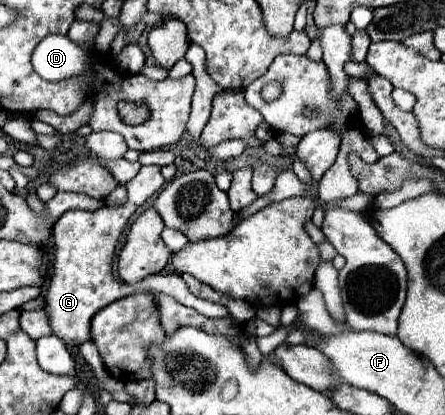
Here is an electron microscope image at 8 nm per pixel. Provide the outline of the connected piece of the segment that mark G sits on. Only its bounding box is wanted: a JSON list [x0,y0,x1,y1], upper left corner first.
[46,165,228,345]

